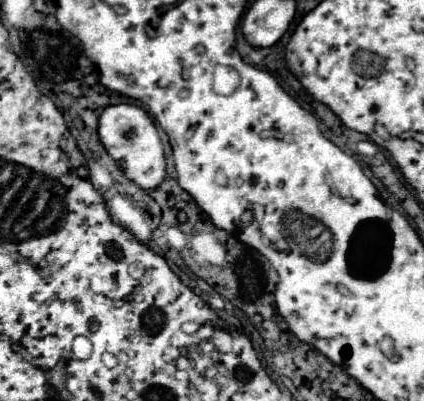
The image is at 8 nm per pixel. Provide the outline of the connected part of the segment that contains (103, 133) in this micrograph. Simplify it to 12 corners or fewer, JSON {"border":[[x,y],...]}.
{"border":[[135,104],[103,108],[99,140],[143,190],[165,180],[151,116]]}

